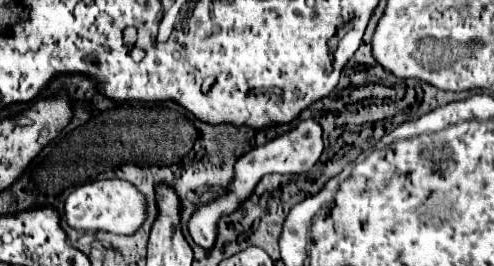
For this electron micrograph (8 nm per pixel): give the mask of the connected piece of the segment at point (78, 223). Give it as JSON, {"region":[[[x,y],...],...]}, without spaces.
{"region":[[[97,180],[73,190],[65,200],[65,220],[75,230],[105,230],[111,234],[135,234],[147,220],[147,198],[127,180]]]}

